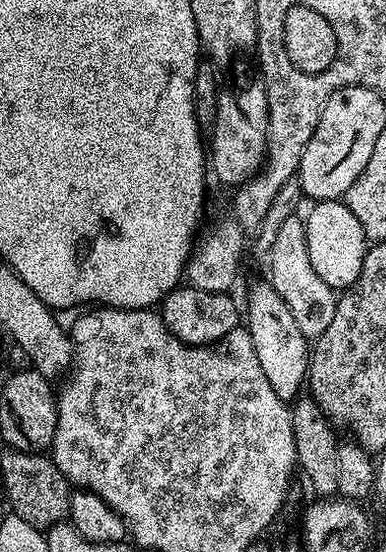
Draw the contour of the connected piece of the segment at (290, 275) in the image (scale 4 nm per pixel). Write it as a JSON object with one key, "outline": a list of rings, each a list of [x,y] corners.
{"outline":[[[299,217],[289,219],[281,225],[269,254],[269,260],[271,260],[269,282],[288,306],[289,312],[297,323],[297,328],[305,339],[314,341],[321,333],[325,333],[325,329],[329,329],[329,325],[333,322],[337,291],[321,279],[320,274],[313,269],[313,264],[309,261],[306,227],[306,222]]]}

